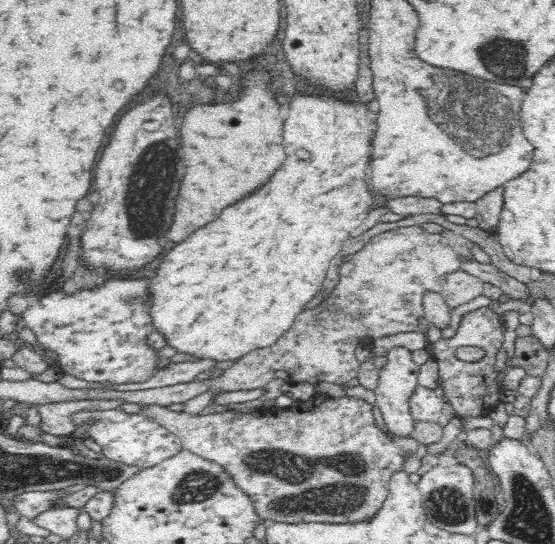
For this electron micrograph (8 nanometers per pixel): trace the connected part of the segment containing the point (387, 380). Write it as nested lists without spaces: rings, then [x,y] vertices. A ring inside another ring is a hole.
[[[403,346],[390,347],[385,355],[386,363],[379,370],[378,386],[374,393],[376,404],[382,413],[385,427],[398,436],[408,436],[414,432],[415,418],[409,409],[409,400],[418,384],[420,365],[412,359],[412,351]]]

